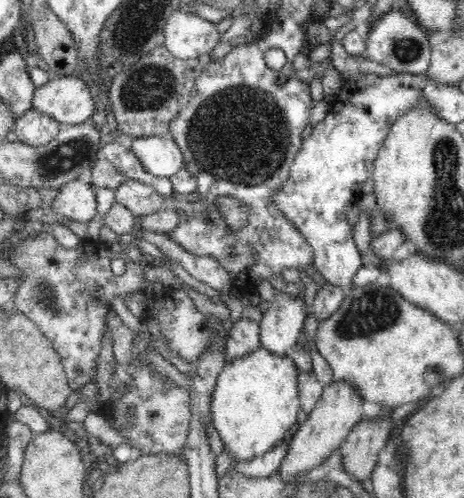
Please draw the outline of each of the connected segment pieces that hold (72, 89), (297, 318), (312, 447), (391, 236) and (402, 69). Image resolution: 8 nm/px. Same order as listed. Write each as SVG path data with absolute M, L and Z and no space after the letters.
M81 77L51 78L44 86L34 90L32 108L47 114L58 124L80 125L94 114L94 98L88 84Z
M276 290L275 292L274 300L269 303L269 309L263 314L259 324L260 345L283 357L292 352L304 328L304 320L312 311L306 309L304 297L292 297L292 295Z
M334 381L325 386L320 400L308 413L308 418L289 435L290 446L276 474L281 474L285 482L292 482L306 470L312 470L326 462L326 458L330 458L330 454L340 448L353 426L362 418L363 406L364 399L360 391L350 381Z
M370 229L370 235L372 241L369 247L372 247L374 253L385 263L392 259L410 256L415 252L414 243L408 241L406 235L398 229L392 229L384 234L375 234Z
M394 8L383 15L368 33L365 56L381 65L390 66L394 73L422 74L430 66L432 55L427 35L414 20L406 18L398 8Z

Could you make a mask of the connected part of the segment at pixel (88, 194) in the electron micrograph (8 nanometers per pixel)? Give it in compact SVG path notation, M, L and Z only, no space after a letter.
M73 180L60 187L52 210L71 221L90 222L98 214L95 186L90 181Z

